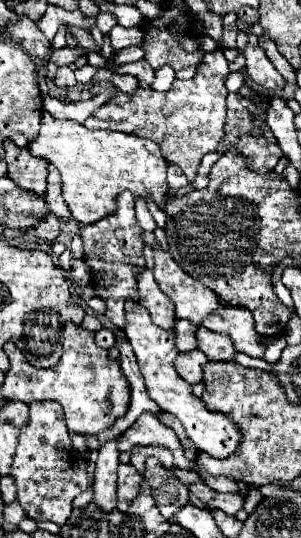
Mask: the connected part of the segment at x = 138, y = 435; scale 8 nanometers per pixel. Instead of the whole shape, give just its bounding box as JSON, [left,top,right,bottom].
[117,413,189,469]

